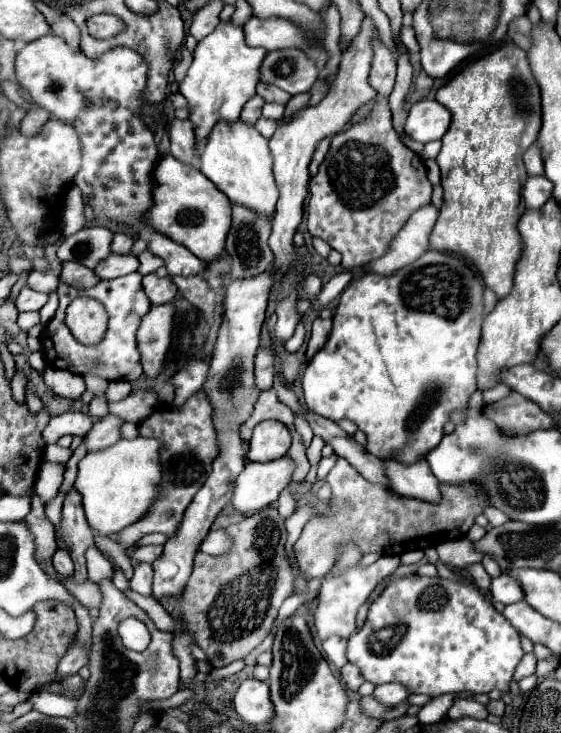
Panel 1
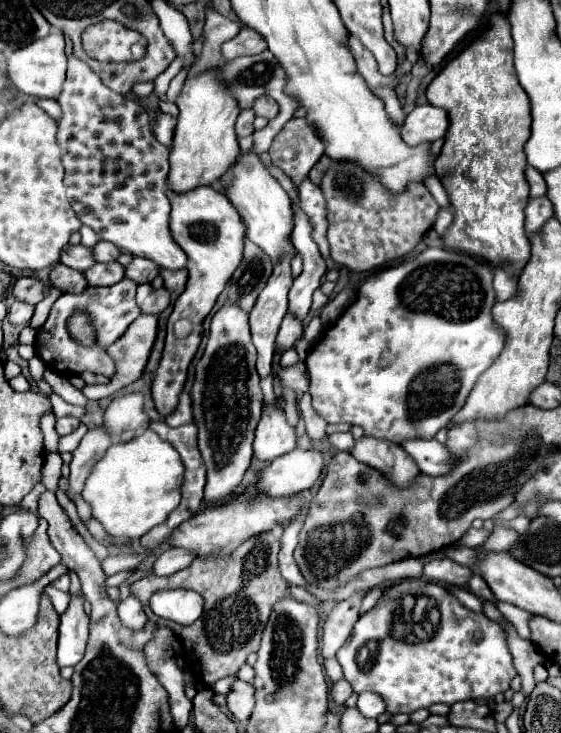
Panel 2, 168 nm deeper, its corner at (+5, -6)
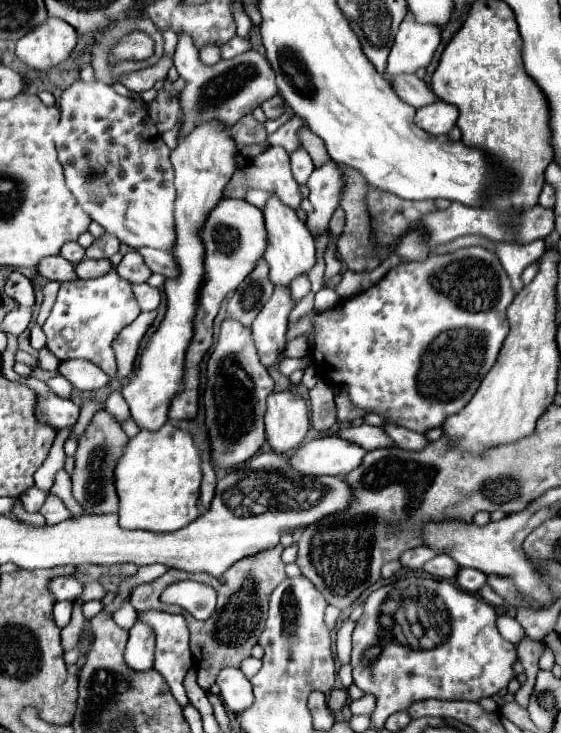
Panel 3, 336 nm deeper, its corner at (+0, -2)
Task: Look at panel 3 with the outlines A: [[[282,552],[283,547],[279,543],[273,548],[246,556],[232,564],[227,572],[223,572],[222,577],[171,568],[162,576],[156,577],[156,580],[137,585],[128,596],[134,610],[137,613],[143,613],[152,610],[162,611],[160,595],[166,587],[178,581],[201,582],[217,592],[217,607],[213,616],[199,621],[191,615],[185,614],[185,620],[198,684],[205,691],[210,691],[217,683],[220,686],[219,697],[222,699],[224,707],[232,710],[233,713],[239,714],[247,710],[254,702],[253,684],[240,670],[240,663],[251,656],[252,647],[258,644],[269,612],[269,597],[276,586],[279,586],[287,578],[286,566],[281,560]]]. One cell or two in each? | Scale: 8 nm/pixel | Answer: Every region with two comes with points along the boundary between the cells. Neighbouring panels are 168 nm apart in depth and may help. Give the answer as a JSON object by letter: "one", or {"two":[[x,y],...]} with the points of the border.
{"A":{"two":[[239,667],[225,667],[216,678],[217,682]]}}

